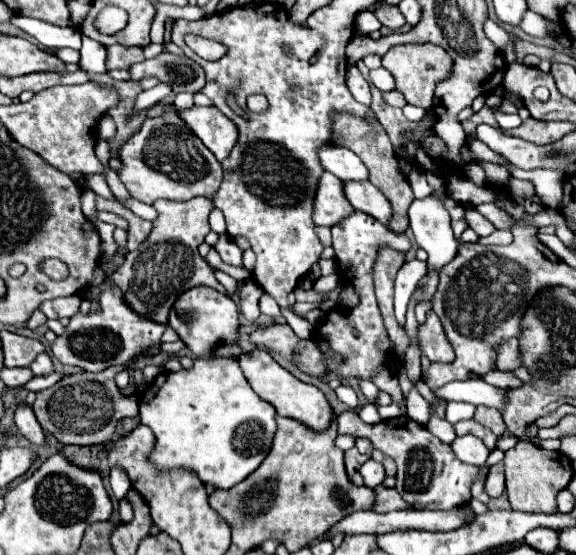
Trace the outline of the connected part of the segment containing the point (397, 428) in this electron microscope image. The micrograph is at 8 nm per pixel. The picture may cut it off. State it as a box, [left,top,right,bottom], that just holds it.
[338,410,478,510]

